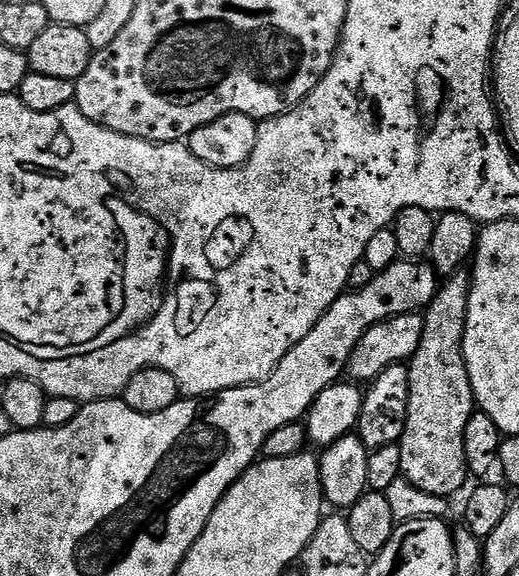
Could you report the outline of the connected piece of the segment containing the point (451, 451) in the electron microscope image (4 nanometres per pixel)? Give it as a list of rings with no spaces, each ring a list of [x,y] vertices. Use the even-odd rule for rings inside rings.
[[[460,271],[452,277],[440,282],[437,294],[423,311],[423,339],[419,339],[419,347],[415,355],[409,358],[409,414],[403,427],[400,439],[401,476],[410,481],[419,491],[427,491],[431,495],[452,498],[452,493],[464,490],[465,477],[470,476],[463,451],[463,431],[467,431],[467,423],[475,411],[471,379],[467,375],[465,356],[463,355],[463,331],[467,323],[467,307],[469,306],[470,274]]]

